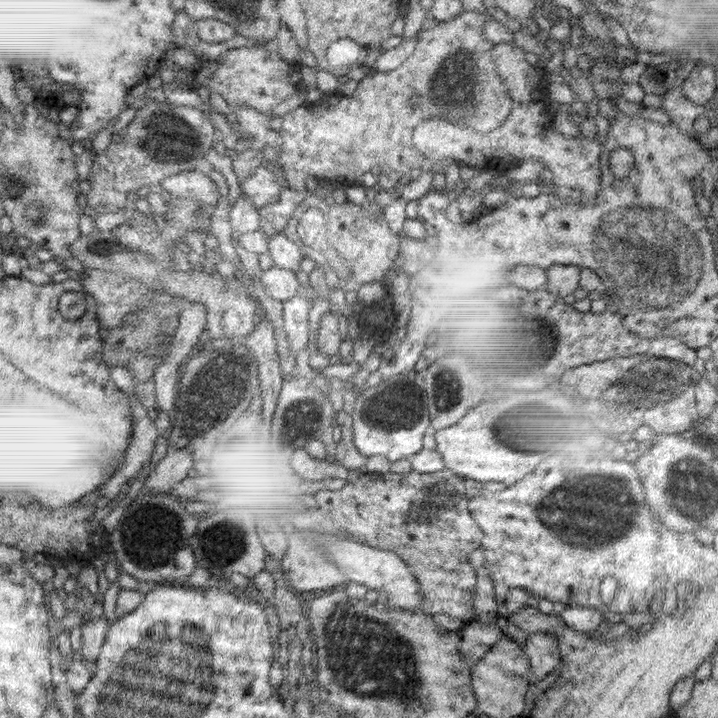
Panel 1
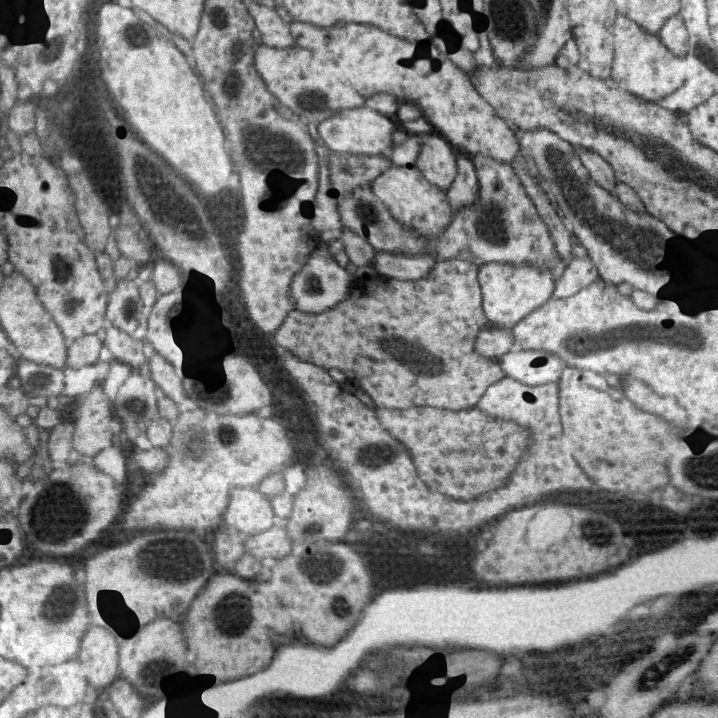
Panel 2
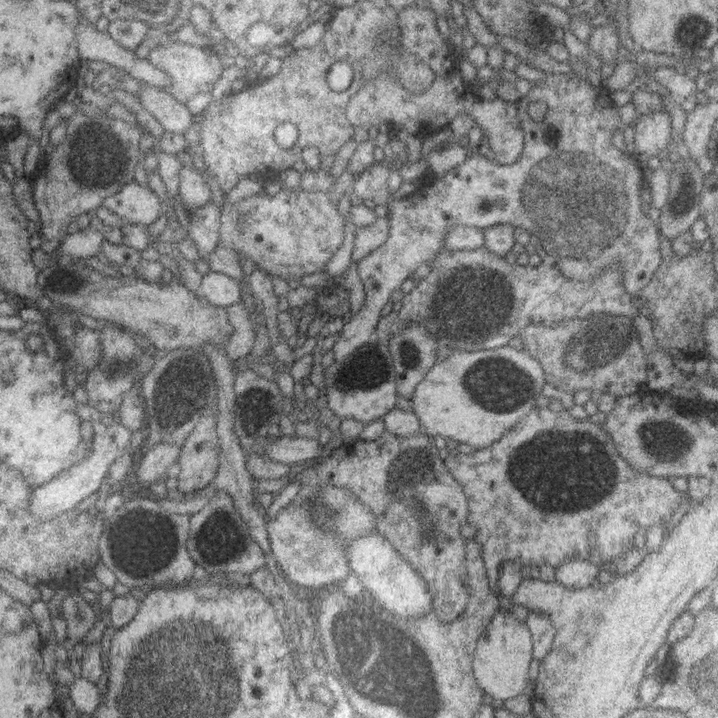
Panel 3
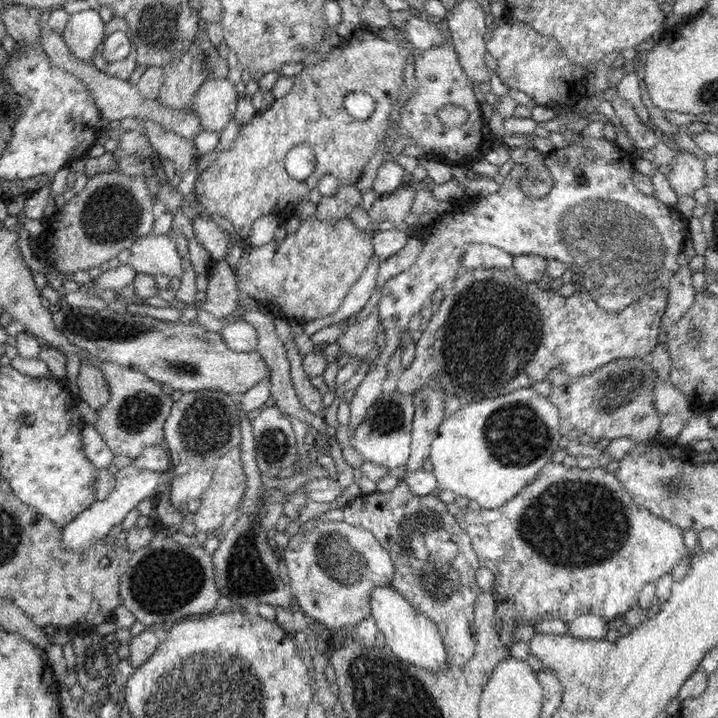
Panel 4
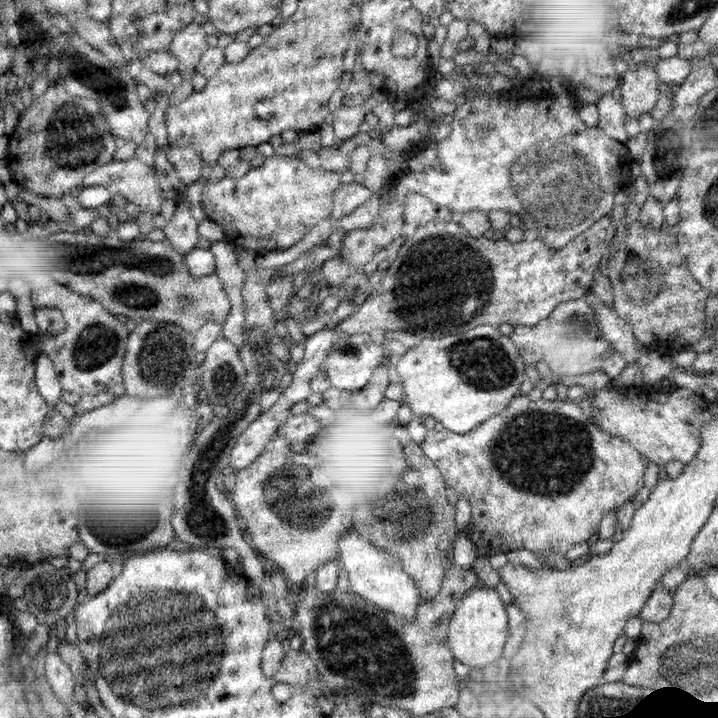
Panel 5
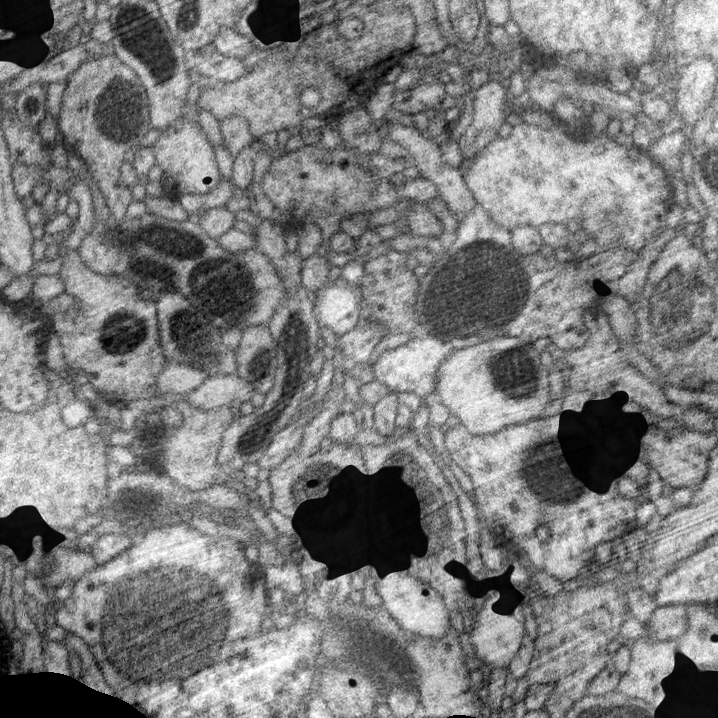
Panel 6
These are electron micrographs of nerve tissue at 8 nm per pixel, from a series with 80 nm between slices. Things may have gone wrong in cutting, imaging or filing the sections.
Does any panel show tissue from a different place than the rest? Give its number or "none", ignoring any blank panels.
2

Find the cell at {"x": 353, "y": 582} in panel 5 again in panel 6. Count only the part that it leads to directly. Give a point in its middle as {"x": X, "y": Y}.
{"x": 421, "y": 611}

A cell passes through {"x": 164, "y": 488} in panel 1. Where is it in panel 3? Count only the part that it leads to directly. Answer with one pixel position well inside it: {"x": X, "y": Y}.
{"x": 156, "y": 462}

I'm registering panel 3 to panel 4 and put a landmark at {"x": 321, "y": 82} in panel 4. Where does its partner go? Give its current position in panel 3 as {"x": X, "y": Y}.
{"x": 307, "y": 62}

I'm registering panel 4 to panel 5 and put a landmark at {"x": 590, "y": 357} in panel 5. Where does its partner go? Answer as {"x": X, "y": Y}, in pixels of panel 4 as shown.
{"x": 629, "y": 420}

